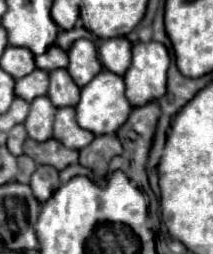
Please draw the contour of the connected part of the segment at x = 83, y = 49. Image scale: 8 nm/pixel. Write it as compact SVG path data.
M89 39L75 41L67 55L69 55L67 71L79 87L85 87L97 73L103 71L101 63L97 61L97 49Z

